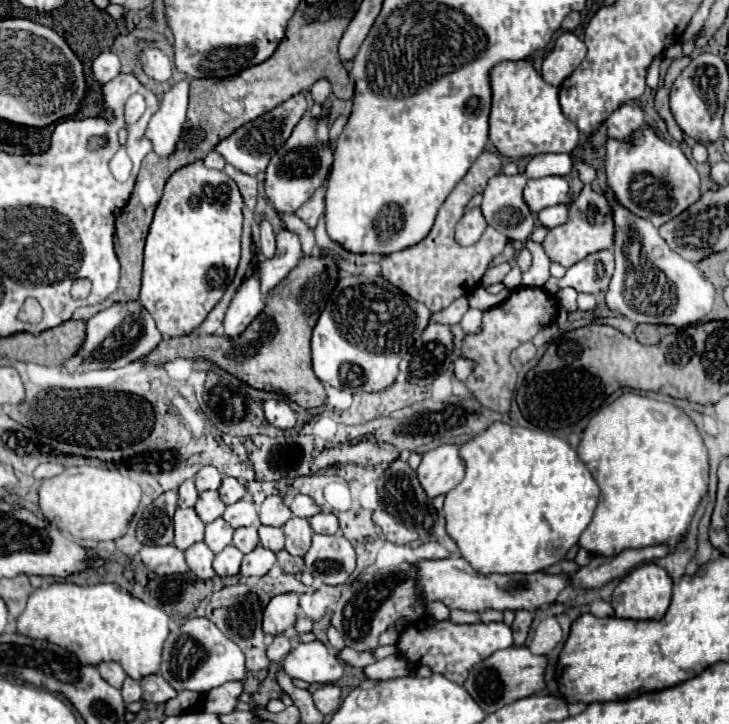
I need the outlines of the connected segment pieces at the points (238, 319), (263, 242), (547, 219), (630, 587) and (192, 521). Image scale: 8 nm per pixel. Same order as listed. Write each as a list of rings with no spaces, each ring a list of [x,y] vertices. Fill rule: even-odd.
[[[252,241],[250,245],[252,259],[250,259],[250,271],[244,277],[242,285],[238,287],[236,295],[232,297],[232,303],[224,317],[224,331],[228,337],[238,337],[250,321],[262,311],[264,297],[260,291],[260,275],[258,275],[258,245]]]
[[[262,221],[260,223],[260,253],[264,259],[272,259],[274,257],[274,251],[276,251],[276,241],[274,241],[274,231],[272,231],[272,225],[268,221]]]
[[[554,205],[554,207],[546,207],[538,213],[538,219],[544,227],[552,229],[552,227],[558,227],[562,223],[566,223],[568,219],[568,207],[566,205]]]
[[[644,563],[632,569],[616,585],[612,593],[612,607],[616,611],[616,617],[624,619],[662,619],[662,615],[670,605],[670,595],[672,595],[672,579],[666,573],[666,569],[656,563]]]
[[[176,509],[174,515],[174,545],[186,551],[190,545],[204,539],[204,523],[194,509]]]

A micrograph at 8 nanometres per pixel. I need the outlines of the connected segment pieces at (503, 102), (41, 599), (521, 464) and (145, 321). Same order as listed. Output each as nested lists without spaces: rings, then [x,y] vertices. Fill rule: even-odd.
[[[502,61],[490,71],[492,109],[490,109],[490,141],[500,155],[510,159],[534,157],[542,153],[566,153],[578,147],[580,131],[560,109],[558,89],[542,79],[530,61]]]
[[[52,583],[46,589],[36,589],[30,595],[24,613],[18,617],[18,633],[30,639],[46,639],[62,649],[68,649],[80,659],[80,663],[86,663],[86,665],[98,665],[102,661],[116,661],[132,679],[138,681],[146,675],[158,673],[160,657],[162,657],[162,643],[166,635],[170,633],[168,621],[170,617],[162,609],[152,607],[132,597],[128,591],[122,591],[118,585],[112,585],[112,583],[86,585],[86,587],[78,587],[70,583]]]
[[[492,423],[482,435],[460,447],[460,457],[466,463],[466,477],[446,495],[446,531],[456,541],[460,555],[480,575],[544,571],[566,557],[592,521],[600,499],[600,487],[566,439],[546,431]]]
[[[140,301],[114,303],[112,307],[96,313],[92,319],[86,321],[86,341],[78,355],[70,357],[64,363],[64,369],[68,373],[82,373],[100,367],[124,367],[148,355],[160,343],[160,339],[162,335],[154,325],[152,315],[142,307]]]

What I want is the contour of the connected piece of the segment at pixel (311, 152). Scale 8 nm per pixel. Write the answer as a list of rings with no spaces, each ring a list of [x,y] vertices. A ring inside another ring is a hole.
[[[306,113],[294,127],[288,141],[270,159],[266,167],[264,187],[266,197],[270,199],[272,207],[278,213],[296,213],[326,183],[334,155],[332,143],[328,139],[328,129],[330,129],[328,117],[314,119],[310,113]]]

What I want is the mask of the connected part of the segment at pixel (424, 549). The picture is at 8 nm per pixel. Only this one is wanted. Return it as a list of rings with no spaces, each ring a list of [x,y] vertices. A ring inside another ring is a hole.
[[[424,543],[424,545],[416,547],[412,553],[416,559],[446,559],[446,557],[450,557],[450,553],[438,543]]]

